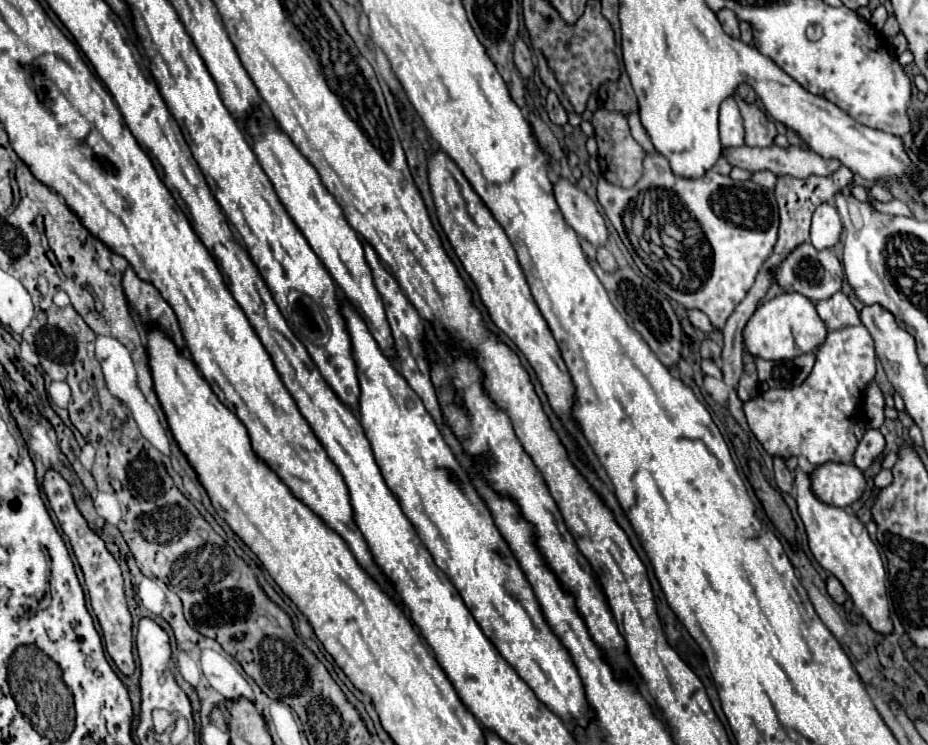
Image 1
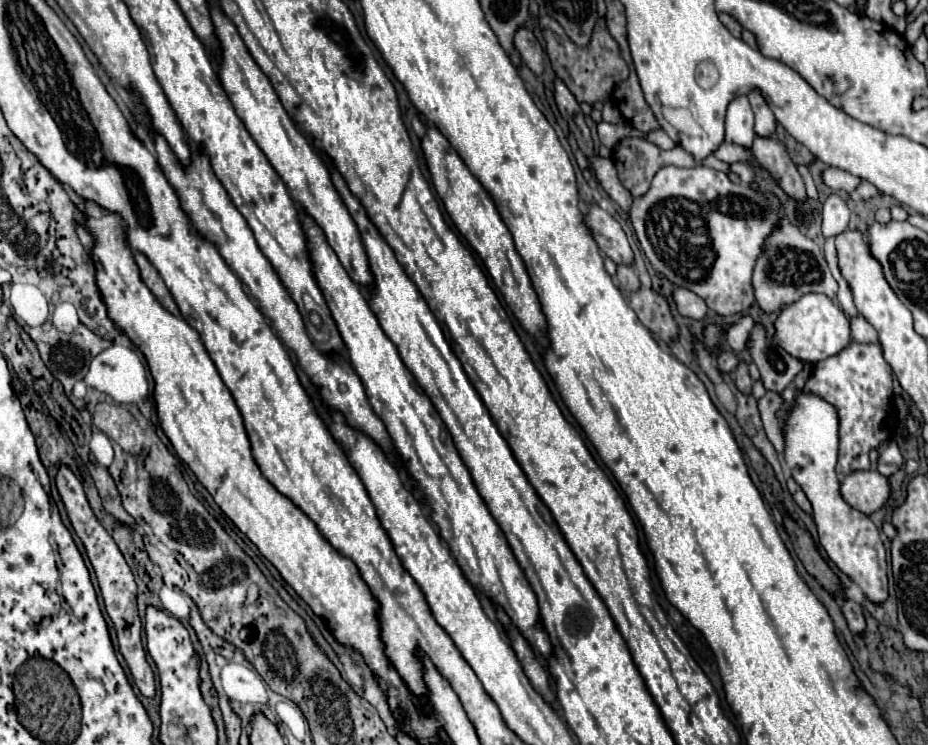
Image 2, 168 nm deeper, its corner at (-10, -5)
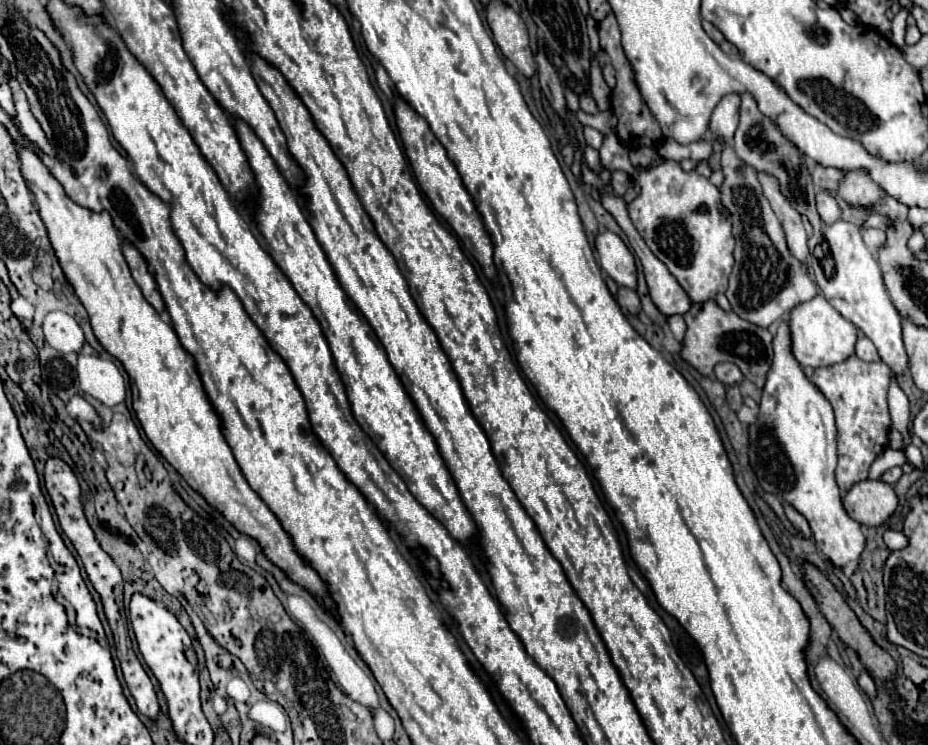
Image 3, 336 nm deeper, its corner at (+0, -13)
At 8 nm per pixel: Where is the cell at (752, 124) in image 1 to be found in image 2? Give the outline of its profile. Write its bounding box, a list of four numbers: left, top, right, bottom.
[752,137,806,205]

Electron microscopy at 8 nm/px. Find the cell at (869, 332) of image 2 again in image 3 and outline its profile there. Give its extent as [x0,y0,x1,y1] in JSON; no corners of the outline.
[856,337,878,361]

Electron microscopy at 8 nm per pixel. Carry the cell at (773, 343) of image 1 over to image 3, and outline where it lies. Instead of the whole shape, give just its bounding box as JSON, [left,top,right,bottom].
[788,295,858,367]

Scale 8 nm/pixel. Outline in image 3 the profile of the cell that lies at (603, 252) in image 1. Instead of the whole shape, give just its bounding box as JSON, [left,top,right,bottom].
[616,287,640,315]

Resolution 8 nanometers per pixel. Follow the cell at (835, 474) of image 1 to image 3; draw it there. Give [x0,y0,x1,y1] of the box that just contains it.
[842,481,898,527]

